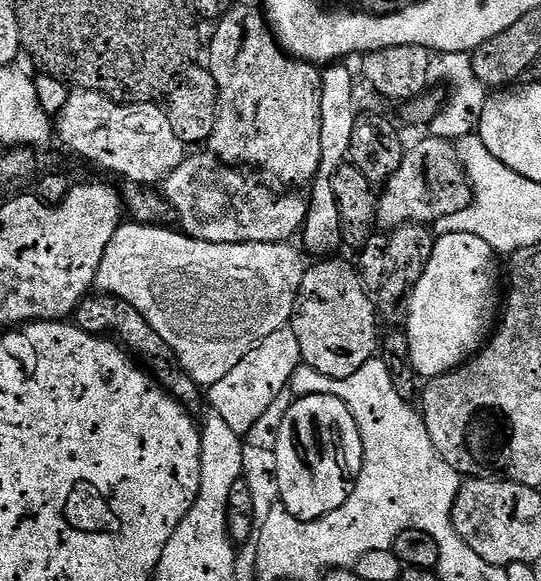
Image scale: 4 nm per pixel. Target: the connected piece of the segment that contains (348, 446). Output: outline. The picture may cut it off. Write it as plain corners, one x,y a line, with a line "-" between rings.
332,395
297,398
280,426
274,453
279,502
301,521
315,521
346,503
364,459
356,419
346,404

